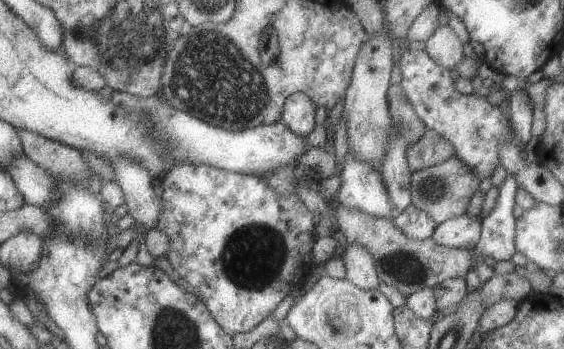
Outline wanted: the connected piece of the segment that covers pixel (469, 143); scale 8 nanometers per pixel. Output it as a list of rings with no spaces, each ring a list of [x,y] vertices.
[[[406,50],[397,65],[402,76],[399,86],[425,129],[440,134],[452,144],[453,157],[466,164],[478,176],[478,180],[491,176],[499,164],[500,144],[514,139],[504,112],[499,107],[492,106],[484,96],[459,94],[450,78],[449,69],[436,64],[425,50]]]

